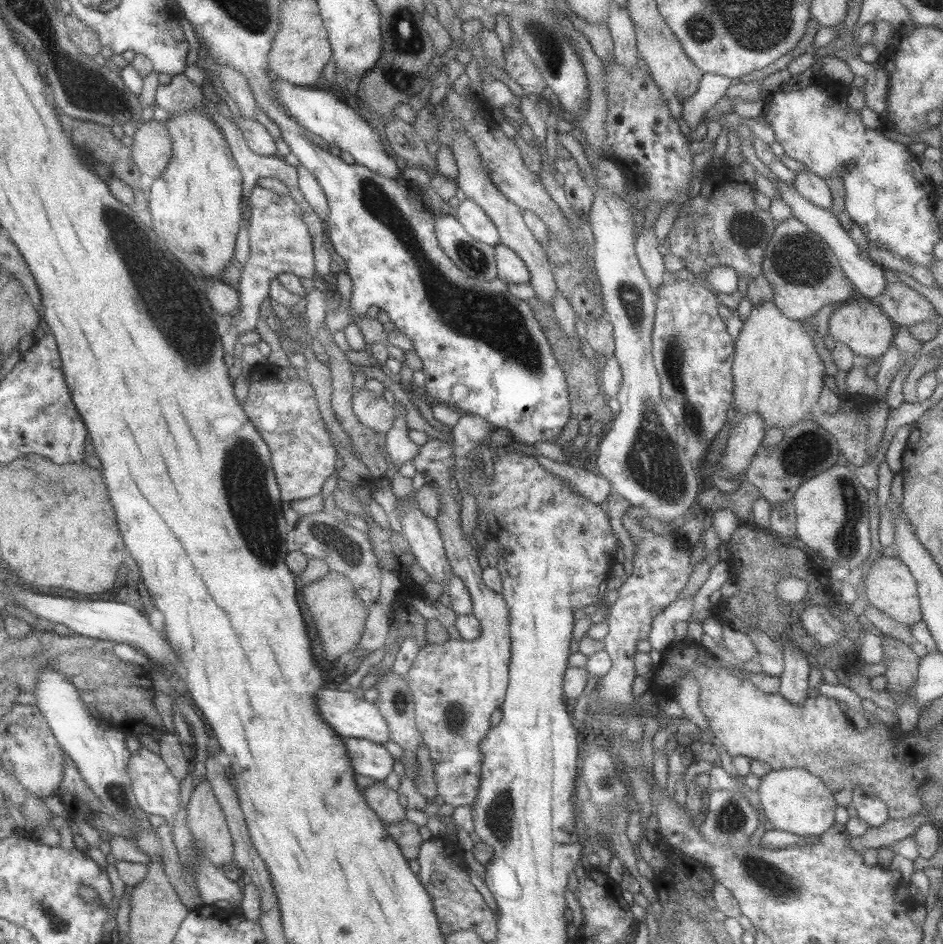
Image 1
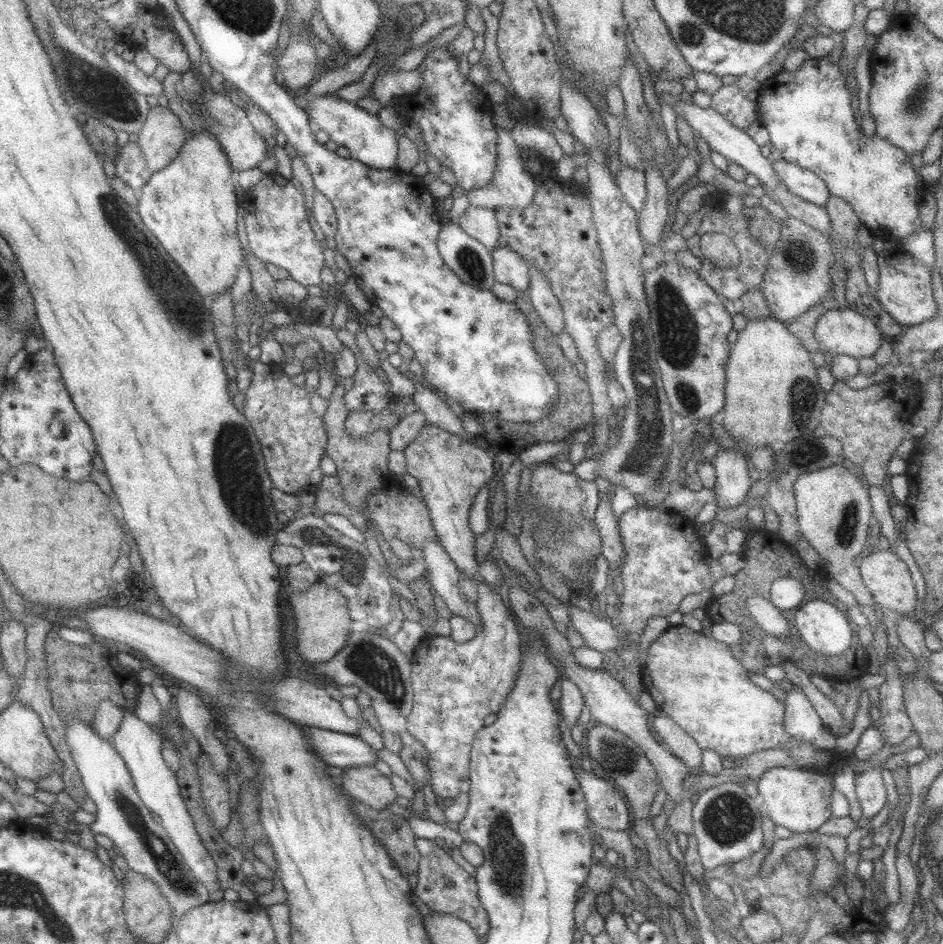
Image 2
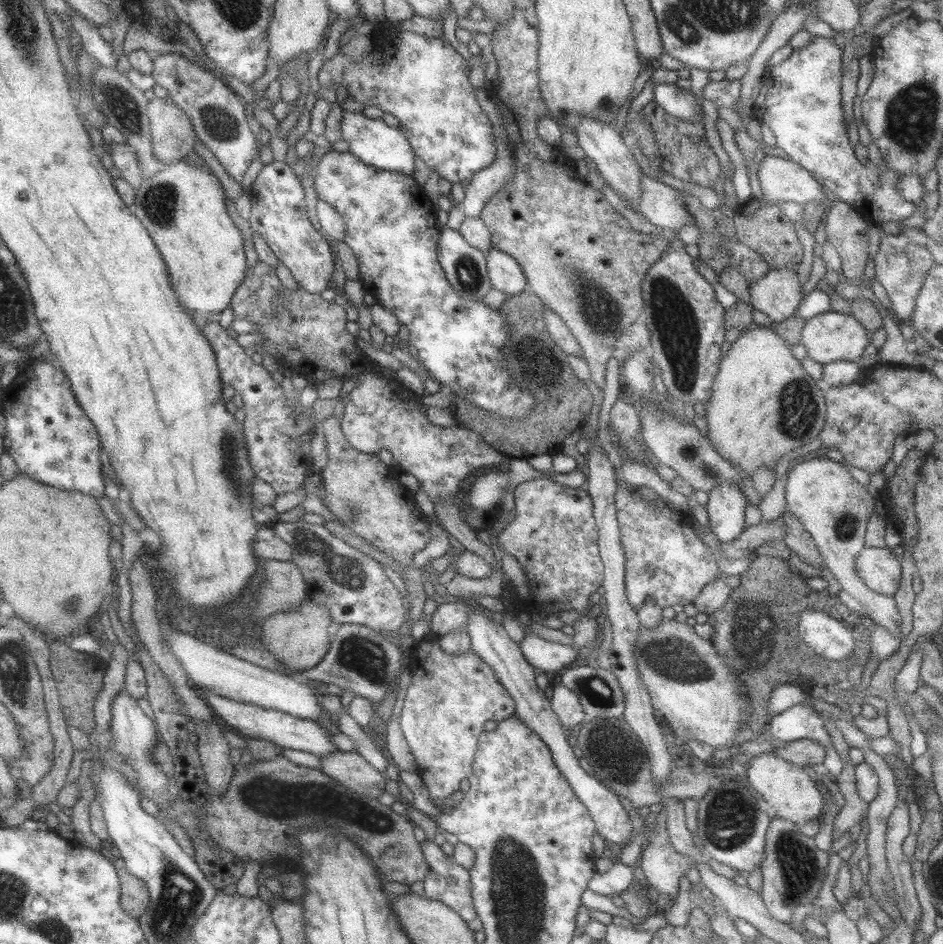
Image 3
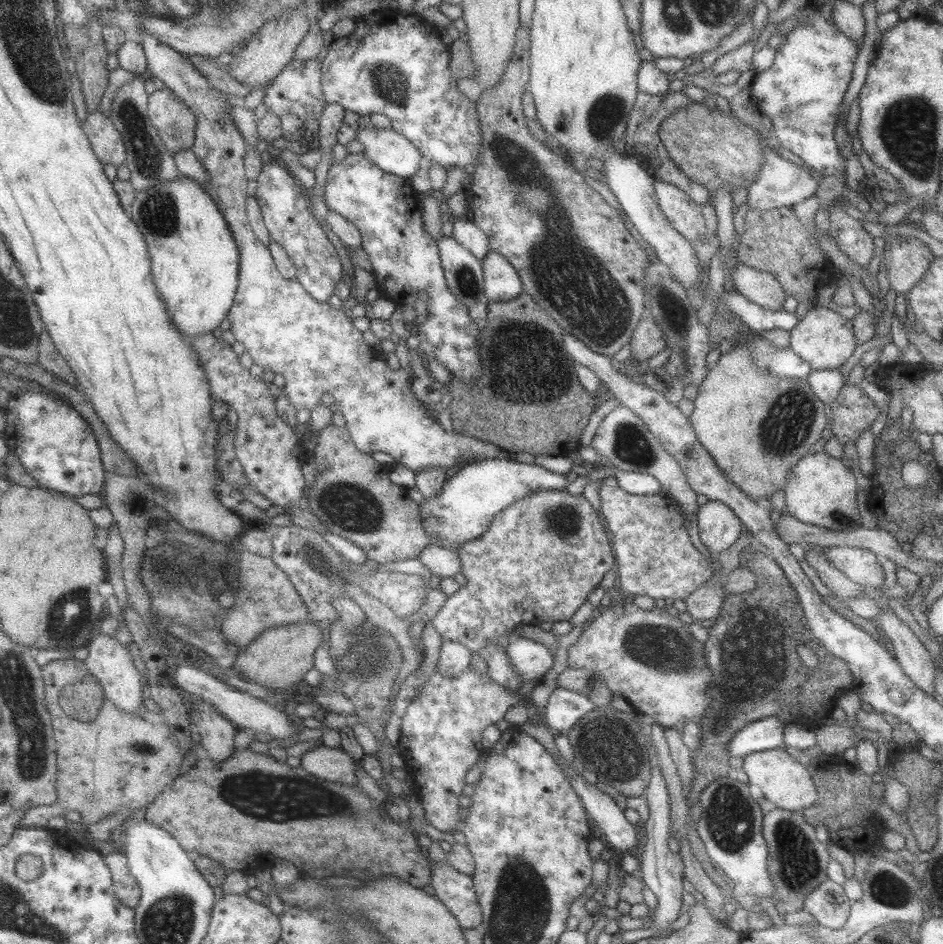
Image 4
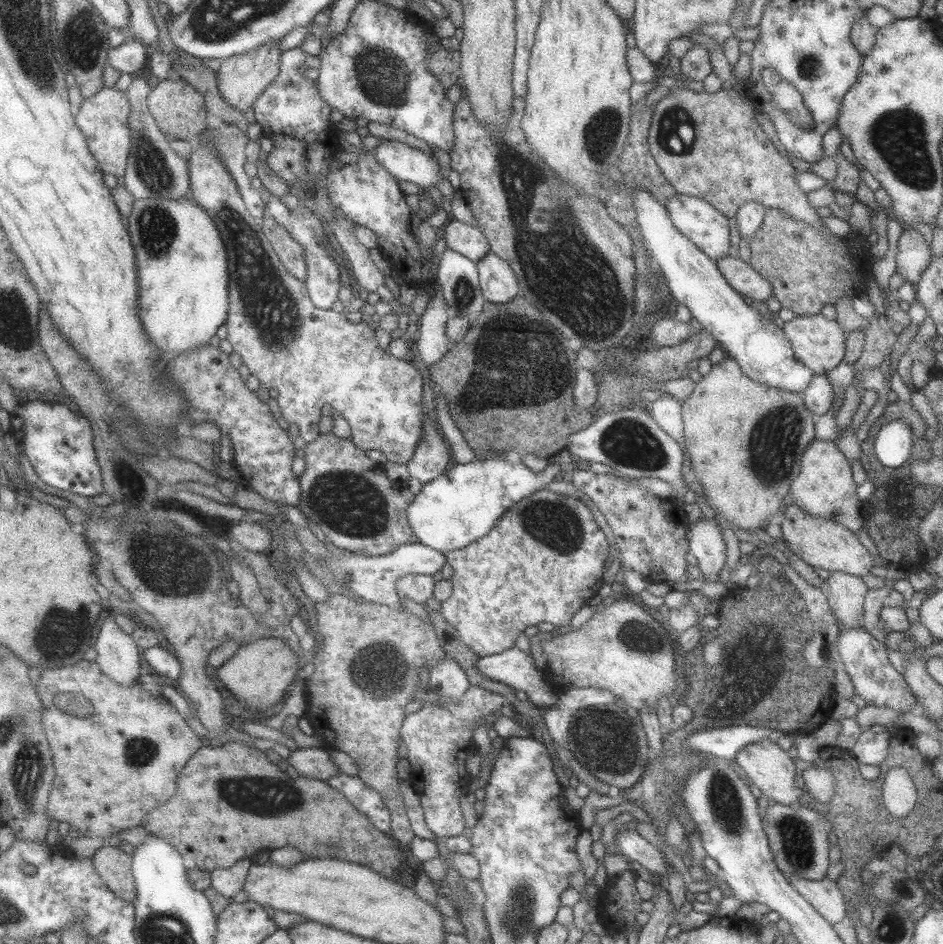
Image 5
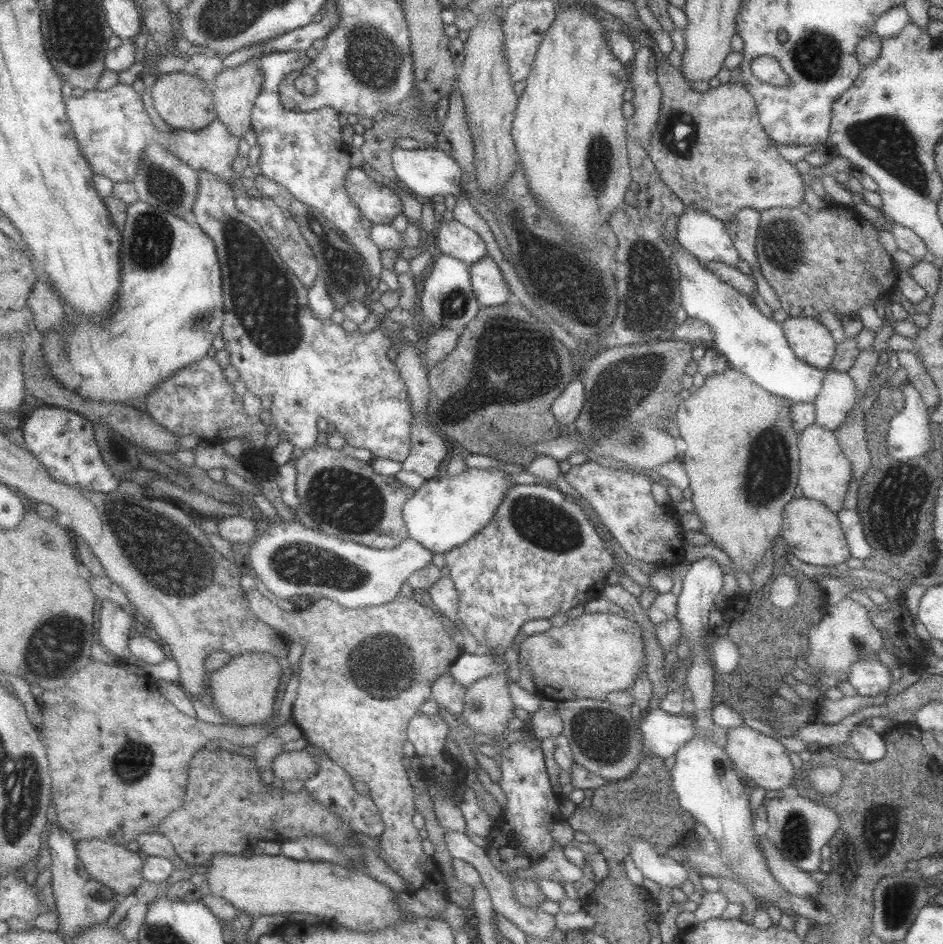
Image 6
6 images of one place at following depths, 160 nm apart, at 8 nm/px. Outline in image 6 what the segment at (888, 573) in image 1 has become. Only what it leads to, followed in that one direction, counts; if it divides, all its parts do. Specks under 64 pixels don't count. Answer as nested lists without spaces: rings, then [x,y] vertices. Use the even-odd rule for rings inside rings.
[[[803,495],[799,498],[793,497],[784,506],[782,515],[782,528],[778,536],[786,543],[788,552],[801,562],[829,567],[847,562],[851,558],[836,513],[831,512],[821,502]]]

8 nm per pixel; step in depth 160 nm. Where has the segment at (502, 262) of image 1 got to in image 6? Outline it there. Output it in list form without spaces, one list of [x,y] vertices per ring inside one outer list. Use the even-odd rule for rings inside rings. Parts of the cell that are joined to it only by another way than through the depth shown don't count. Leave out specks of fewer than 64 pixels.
[[[488,255],[470,264],[468,269],[471,290],[480,306],[497,306],[513,298],[499,268]]]

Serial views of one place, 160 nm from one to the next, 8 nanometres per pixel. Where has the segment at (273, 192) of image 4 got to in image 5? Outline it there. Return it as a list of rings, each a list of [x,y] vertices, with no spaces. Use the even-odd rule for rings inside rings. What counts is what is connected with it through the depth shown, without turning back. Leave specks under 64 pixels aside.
[[[267,190],[265,191],[268,194],[264,208],[265,212],[285,228],[293,240],[297,241],[300,244],[300,248],[303,249],[304,259],[307,265],[306,277],[303,281],[310,301],[315,308],[329,310],[333,306],[333,302],[338,300],[340,284],[338,281],[338,268],[328,255],[328,252],[325,252],[324,246],[322,245],[324,238],[327,236],[328,227],[306,204],[303,203],[299,208],[291,211],[281,204],[280,198],[275,197],[275,195],[269,193]]]

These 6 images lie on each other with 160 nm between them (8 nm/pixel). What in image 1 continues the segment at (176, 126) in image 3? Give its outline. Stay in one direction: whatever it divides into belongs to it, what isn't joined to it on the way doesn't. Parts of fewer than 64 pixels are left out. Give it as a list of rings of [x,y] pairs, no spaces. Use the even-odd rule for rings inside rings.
[[[142,121],[132,136],[132,159],[140,174],[157,178],[169,162],[172,146],[165,123]]]

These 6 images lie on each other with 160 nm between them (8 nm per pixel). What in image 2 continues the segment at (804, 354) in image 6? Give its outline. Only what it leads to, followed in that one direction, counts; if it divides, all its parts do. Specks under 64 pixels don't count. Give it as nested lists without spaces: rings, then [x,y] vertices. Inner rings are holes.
[[[846,306],[838,309],[826,309],[816,321],[814,337],[821,347],[819,349],[821,352],[826,351],[832,357],[836,354],[844,354],[855,359],[871,357],[883,340],[883,334],[872,320],[857,314]]]

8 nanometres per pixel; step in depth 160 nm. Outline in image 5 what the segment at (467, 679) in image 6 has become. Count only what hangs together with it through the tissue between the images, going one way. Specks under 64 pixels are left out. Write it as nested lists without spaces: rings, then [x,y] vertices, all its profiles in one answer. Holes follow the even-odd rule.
[[[514,646],[499,654],[479,657],[474,665],[487,679],[525,693],[535,705],[549,707],[556,703],[556,694],[551,692],[543,672],[536,670],[531,657]]]

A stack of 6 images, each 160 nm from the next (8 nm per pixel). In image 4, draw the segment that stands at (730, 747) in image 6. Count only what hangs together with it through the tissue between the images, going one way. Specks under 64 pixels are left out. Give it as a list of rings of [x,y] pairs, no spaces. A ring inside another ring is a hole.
[[[785,748],[762,750],[742,757],[741,768],[748,776],[748,785],[756,785],[762,797],[779,808],[801,812],[804,808],[821,803],[816,794],[816,786],[809,776],[809,771],[785,751]]]

